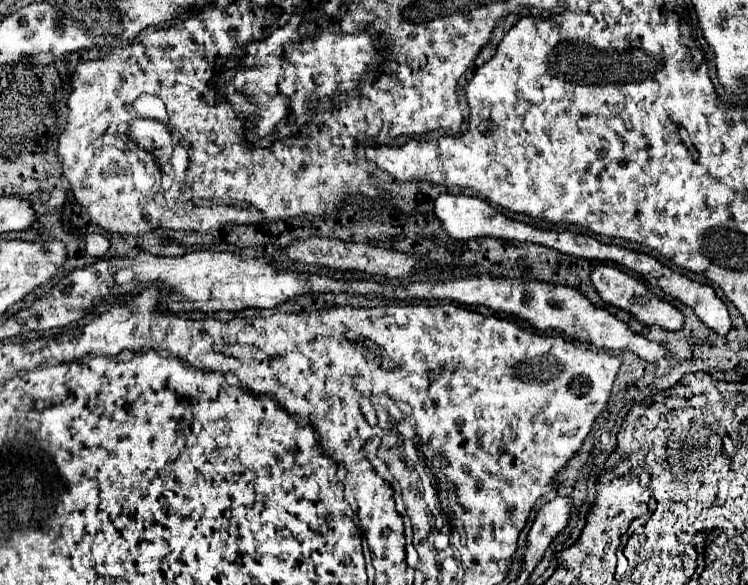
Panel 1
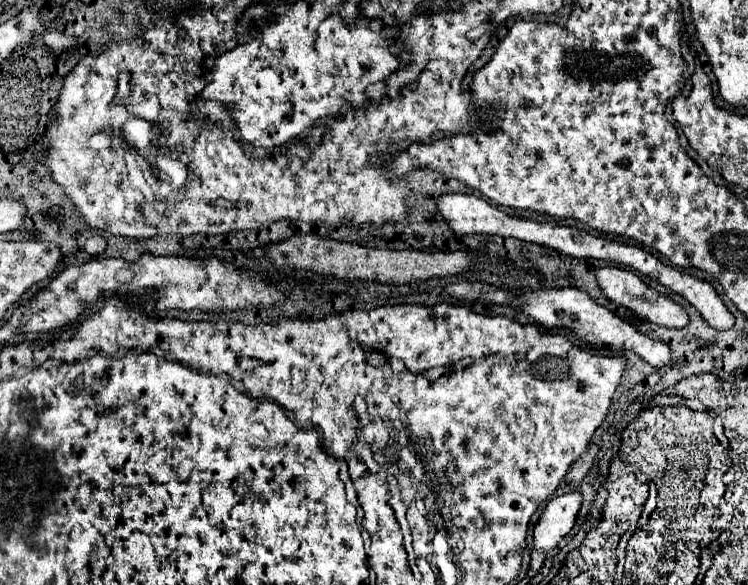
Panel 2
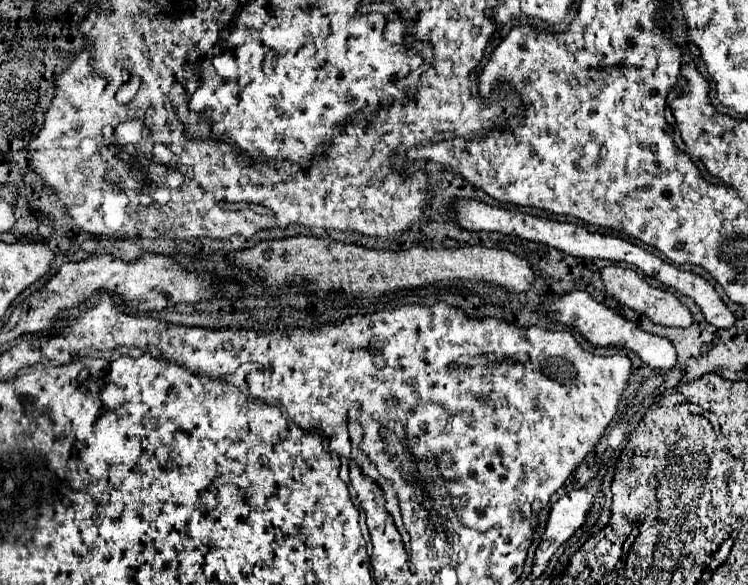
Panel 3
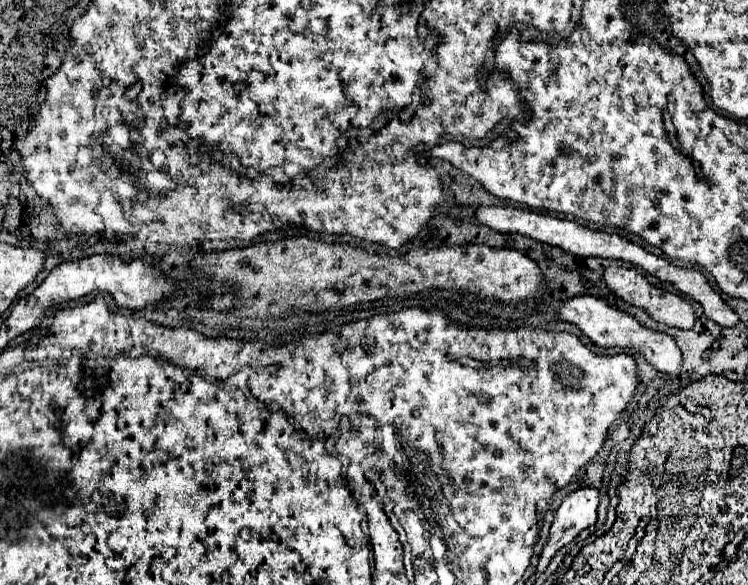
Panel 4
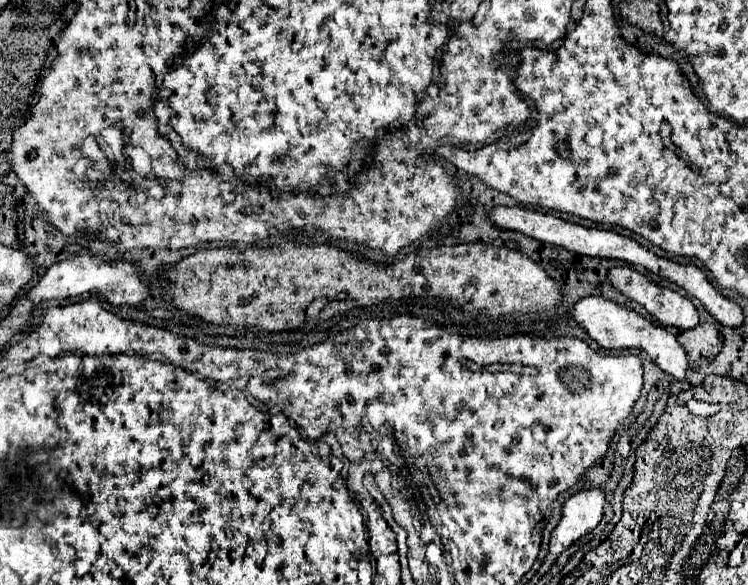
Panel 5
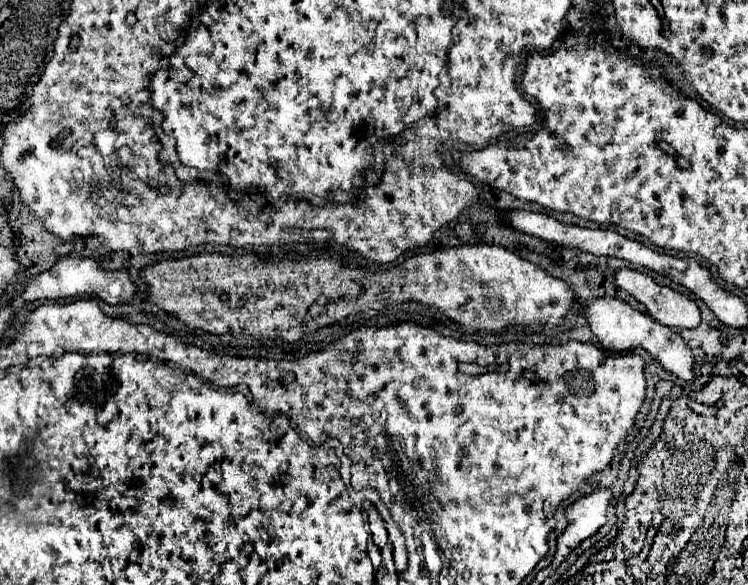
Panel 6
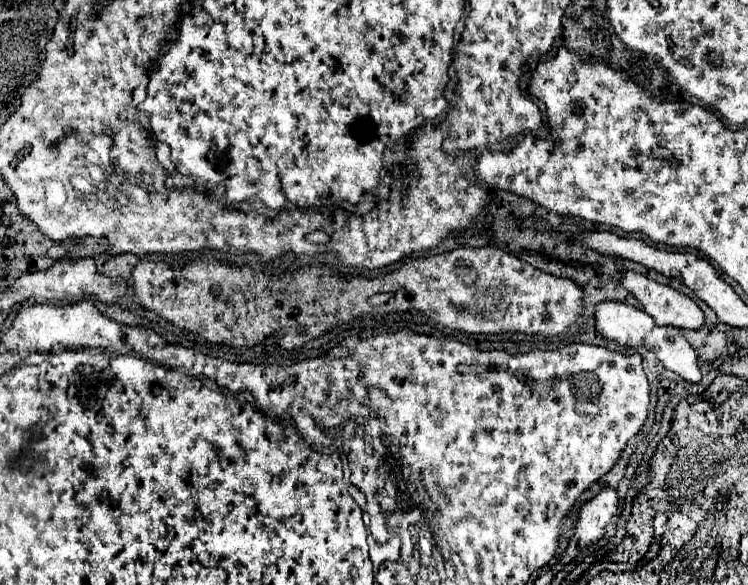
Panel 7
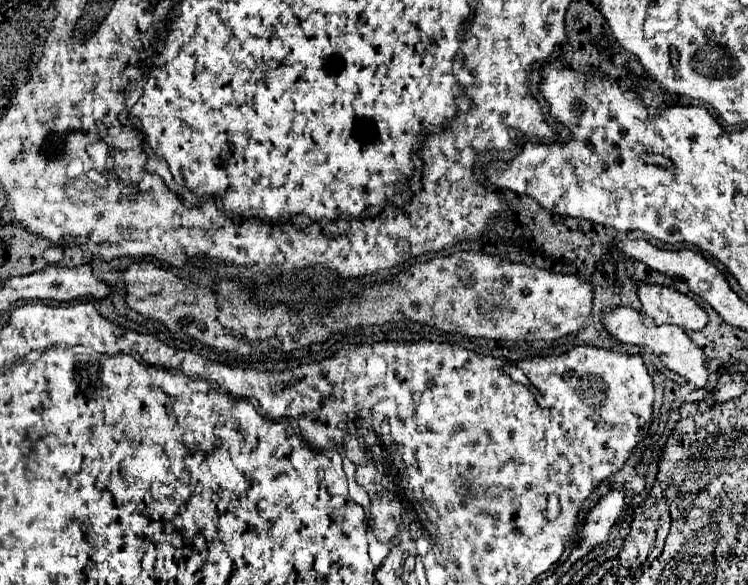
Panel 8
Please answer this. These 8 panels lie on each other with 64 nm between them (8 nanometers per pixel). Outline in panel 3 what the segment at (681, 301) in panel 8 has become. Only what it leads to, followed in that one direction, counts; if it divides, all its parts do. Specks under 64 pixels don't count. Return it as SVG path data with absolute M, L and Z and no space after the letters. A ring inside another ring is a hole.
M606 266L606 268L600 270L600 276L602 276L602 282L606 286L606 292L612 298L616 298L624 306L630 306L638 314L650 318L654 324L678 326L678 328L688 328L692 324L692 316L690 316L688 308L674 294L664 292L660 288L652 288L636 270L622 268L622 266Z

